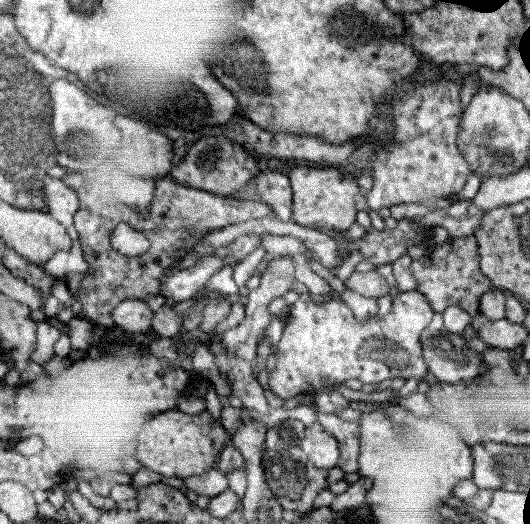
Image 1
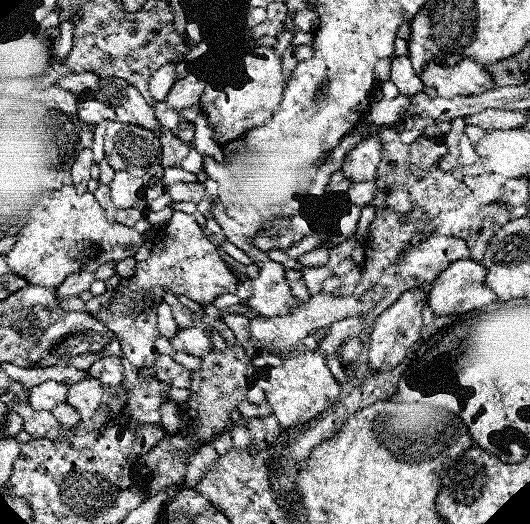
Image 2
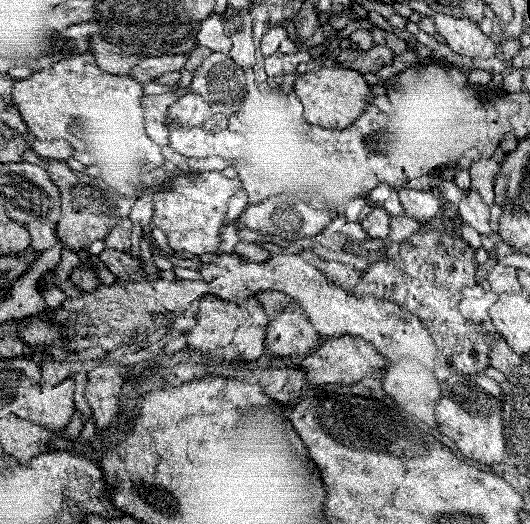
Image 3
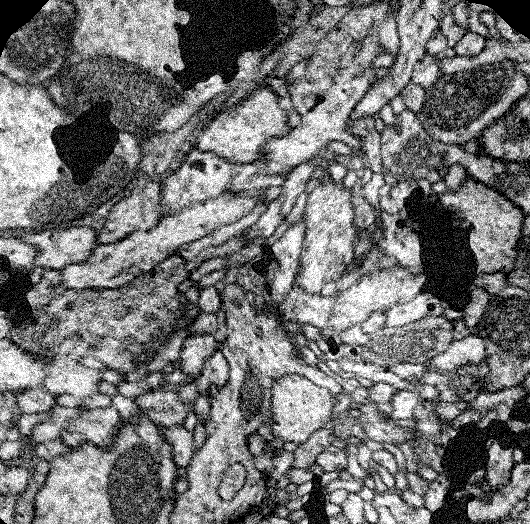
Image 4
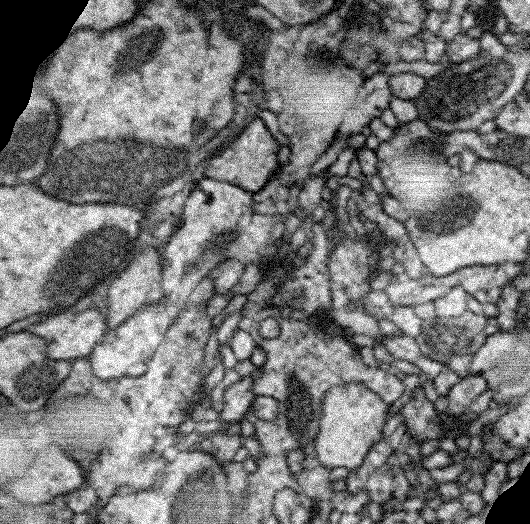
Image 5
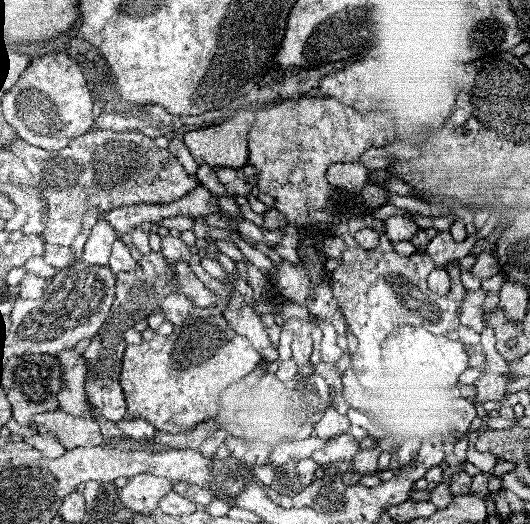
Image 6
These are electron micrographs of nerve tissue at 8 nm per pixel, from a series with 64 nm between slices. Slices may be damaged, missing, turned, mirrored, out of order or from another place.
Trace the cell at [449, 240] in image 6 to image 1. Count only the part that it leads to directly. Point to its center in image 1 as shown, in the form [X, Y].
[134, 316]

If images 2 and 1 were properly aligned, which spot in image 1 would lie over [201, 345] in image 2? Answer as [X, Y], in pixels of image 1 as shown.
[372, 278]

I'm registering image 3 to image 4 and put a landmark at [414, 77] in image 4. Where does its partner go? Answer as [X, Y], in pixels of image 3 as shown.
[30, 245]

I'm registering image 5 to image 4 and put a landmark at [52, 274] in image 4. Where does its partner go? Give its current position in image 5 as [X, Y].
[83, 361]

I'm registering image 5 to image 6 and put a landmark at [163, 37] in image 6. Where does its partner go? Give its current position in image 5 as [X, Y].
[168, 81]

